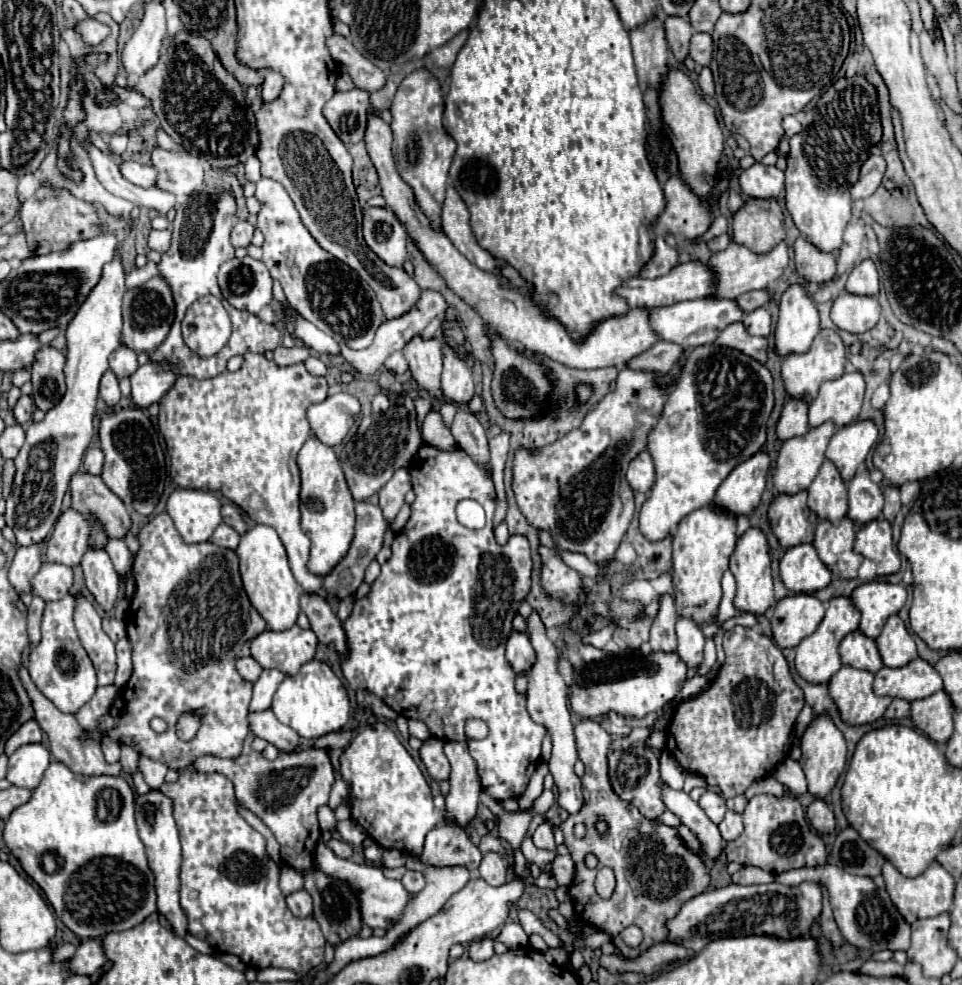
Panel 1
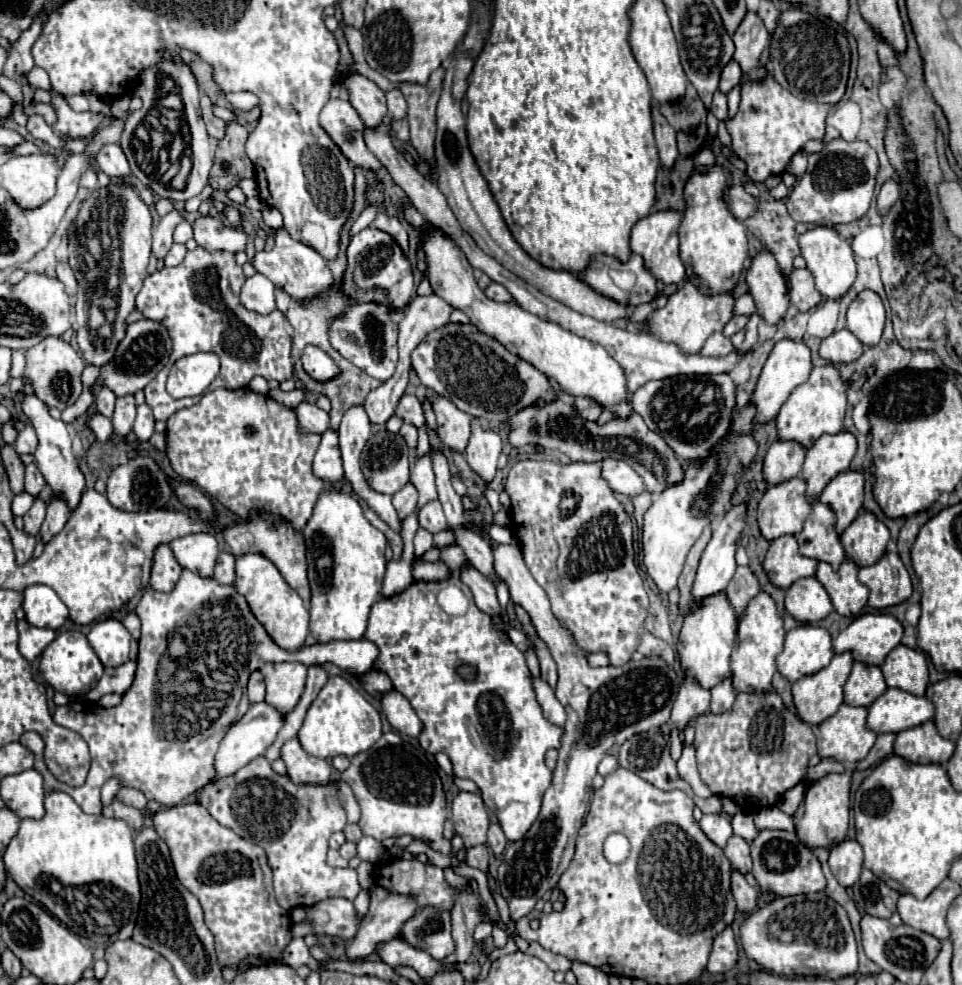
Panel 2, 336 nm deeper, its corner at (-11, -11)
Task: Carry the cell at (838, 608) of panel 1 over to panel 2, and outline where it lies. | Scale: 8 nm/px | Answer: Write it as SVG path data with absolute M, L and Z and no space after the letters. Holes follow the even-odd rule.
M841 652L841 654L833 656L829 666L821 668L815 674L803 676L801 680L797 680L793 684L793 702L799 710L801 720L805 720L807 724L821 724L825 718L829 718L837 712L837 708L843 704L843 686L851 674L851 666L853 666L853 654Z

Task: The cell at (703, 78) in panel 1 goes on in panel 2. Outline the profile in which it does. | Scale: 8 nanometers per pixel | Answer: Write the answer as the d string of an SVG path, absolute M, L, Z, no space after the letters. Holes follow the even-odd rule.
M719 90L713 94L711 112L715 114L717 120L725 120L725 116L727 116L727 96L723 92L719 92Z

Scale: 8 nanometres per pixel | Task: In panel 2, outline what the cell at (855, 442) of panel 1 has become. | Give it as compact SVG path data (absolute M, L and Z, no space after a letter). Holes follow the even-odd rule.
M847 470L837 474L821 492L819 500L829 504L837 514L837 532L841 534L863 506L865 474L861 470Z

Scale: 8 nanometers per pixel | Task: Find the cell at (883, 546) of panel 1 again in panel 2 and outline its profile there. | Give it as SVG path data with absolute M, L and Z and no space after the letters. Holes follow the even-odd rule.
M885 552L877 564L859 568L859 582L871 590L869 606L873 608L901 604L913 592L909 572L897 552Z

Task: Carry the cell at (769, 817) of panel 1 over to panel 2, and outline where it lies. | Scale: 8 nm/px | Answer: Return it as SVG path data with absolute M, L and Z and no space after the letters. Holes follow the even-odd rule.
M761 830L759 836L751 842L753 870L751 874L763 890L773 890L779 896L807 894L825 890L825 876L815 854L797 838L795 832L785 830Z

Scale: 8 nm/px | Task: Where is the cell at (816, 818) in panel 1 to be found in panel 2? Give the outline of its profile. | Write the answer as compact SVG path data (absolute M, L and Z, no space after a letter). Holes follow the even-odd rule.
M843 840L829 850L829 866L839 884L853 886L863 868L863 850L857 840Z

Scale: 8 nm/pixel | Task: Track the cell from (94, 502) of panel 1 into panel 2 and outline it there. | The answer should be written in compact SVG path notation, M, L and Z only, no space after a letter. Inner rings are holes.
M159 544L153 552L153 566L149 578L151 588L159 592L169 592L173 584L177 584L179 576L181 576L181 566L175 560L169 544Z

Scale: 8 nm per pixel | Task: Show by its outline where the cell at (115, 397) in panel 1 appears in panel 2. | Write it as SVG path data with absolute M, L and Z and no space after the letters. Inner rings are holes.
M101 388L101 392L95 396L95 404L97 404L99 414L113 416L113 412L115 412L115 400L117 400L117 396L109 388Z

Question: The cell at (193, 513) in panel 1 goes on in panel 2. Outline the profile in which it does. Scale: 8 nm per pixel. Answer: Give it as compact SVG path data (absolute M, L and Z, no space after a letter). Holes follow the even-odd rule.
M197 532L175 538L169 542L175 548L175 558L183 568L197 572L199 576L213 576L213 566L219 554L219 542L213 532Z

